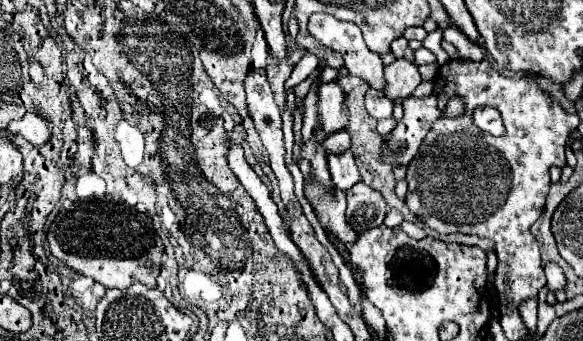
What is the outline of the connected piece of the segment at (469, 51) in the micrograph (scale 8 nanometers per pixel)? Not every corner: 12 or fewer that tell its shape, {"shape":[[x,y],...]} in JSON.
{"shape":[[456,25],[444,31],[460,57],[466,61],[482,61],[486,53],[472,43]]}

